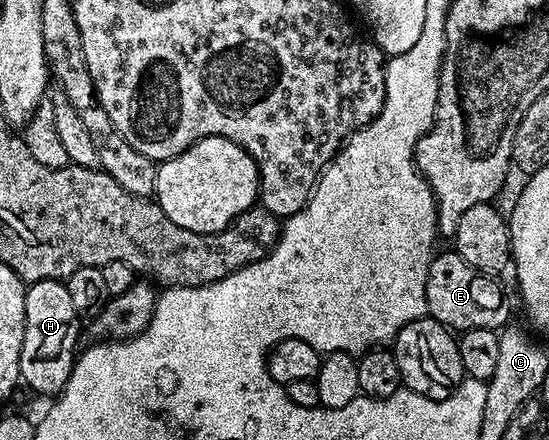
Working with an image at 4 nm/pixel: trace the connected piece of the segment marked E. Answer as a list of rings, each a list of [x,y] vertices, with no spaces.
[[[455,250],[433,255],[426,278],[428,316],[449,330],[470,328],[503,329],[509,323],[508,300],[497,281],[483,272],[475,272]]]

